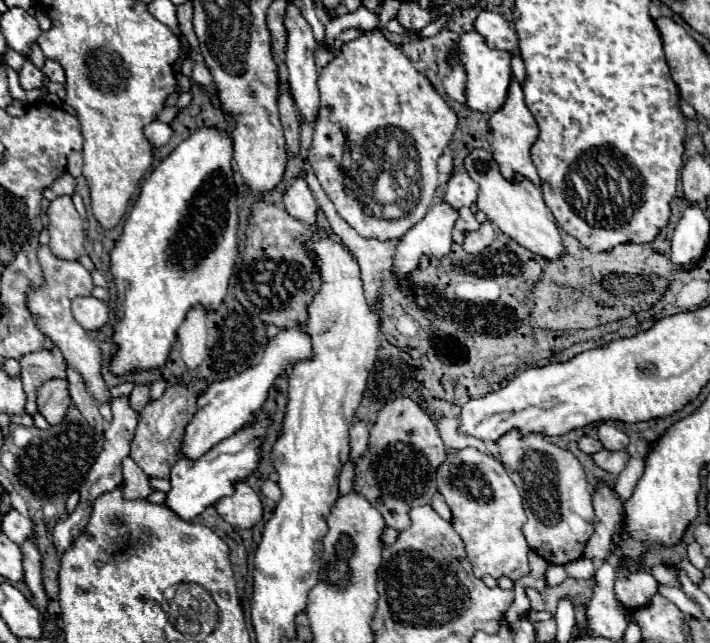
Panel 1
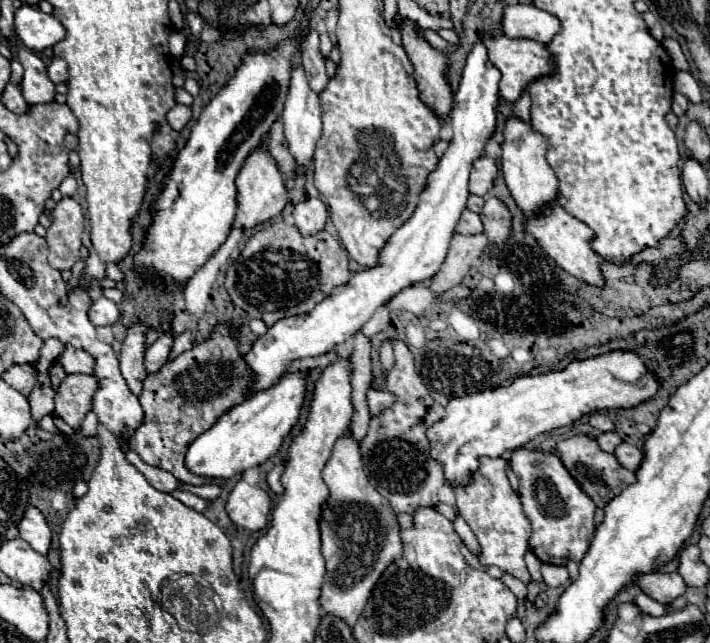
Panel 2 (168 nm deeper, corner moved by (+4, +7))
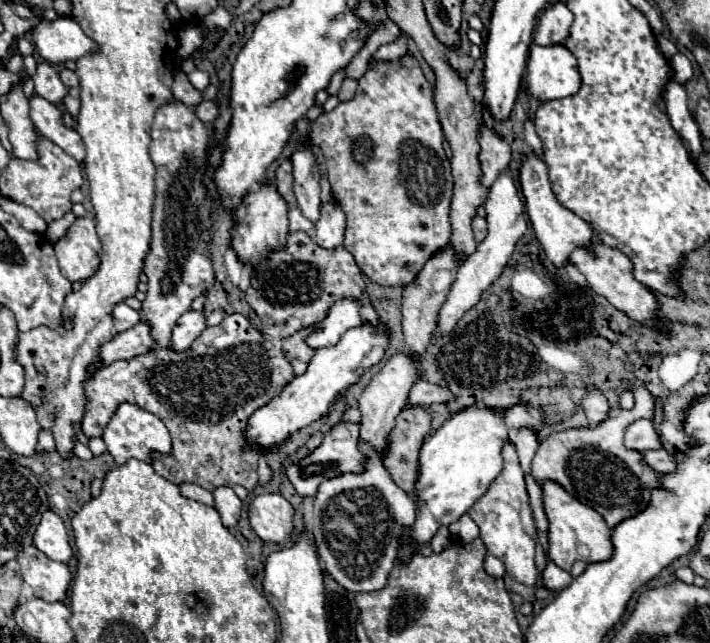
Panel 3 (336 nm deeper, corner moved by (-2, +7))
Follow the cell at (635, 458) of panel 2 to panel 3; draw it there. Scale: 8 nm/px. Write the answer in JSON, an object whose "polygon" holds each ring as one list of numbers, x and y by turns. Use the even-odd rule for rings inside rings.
{"polygon":[[658,449,658,451,644,451,644,461,658,473,666,475,666,473,674,473,678,459,674,453,666,451,666,449]]}

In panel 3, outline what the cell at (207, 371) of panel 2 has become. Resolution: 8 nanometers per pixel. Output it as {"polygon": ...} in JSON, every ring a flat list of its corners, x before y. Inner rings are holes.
{"polygon":[[232,313,220,325,208,327,186,351,152,349,146,355,138,355,128,361,114,361,108,367,102,367,98,373,94,373,84,383,88,407,82,421,82,431,86,437,100,437,106,423,110,421,110,415,114,415,114,407,118,403,134,403,162,419,162,423,168,427,172,435,172,455,162,457,164,479,176,485,196,483,200,487,206,487,208,491,214,491,220,485,242,485,252,491,258,485,256,469,262,449,258,445,246,443,246,419,250,419,250,415,258,407,270,403,270,399,274,399,274,395,278,395,278,391,282,391,282,387,290,383,292,377,292,365,286,363,280,345,276,341,264,339,264,335,252,327,248,317]]}

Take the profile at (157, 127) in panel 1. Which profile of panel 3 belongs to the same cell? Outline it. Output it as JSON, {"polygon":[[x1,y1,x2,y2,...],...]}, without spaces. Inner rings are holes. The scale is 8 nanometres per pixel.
{"polygon":[[204,101,196,107,196,113,202,121,214,121,218,117,218,105,214,101]]}

